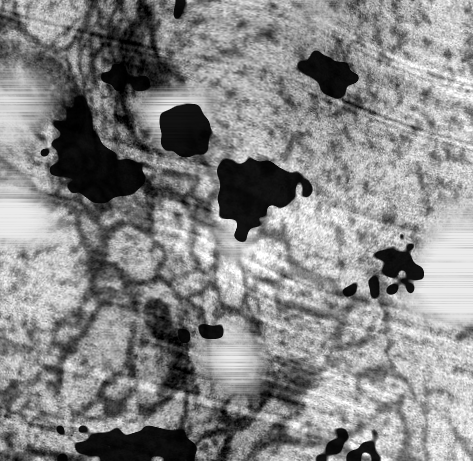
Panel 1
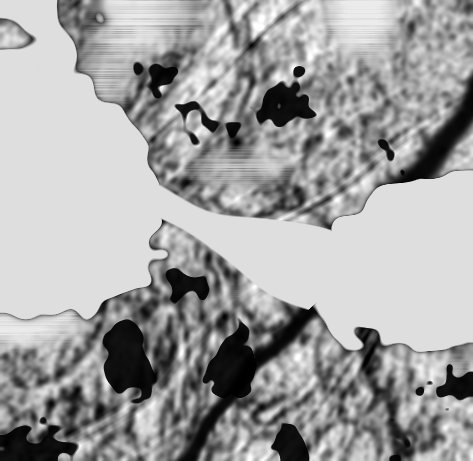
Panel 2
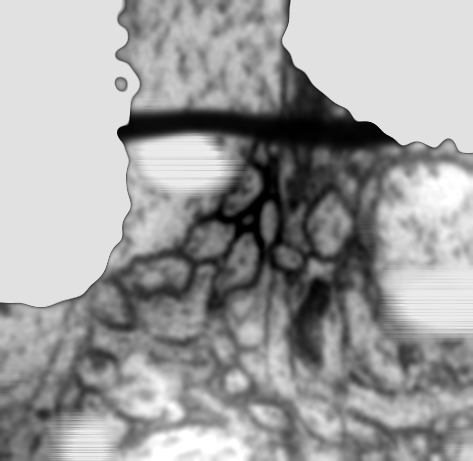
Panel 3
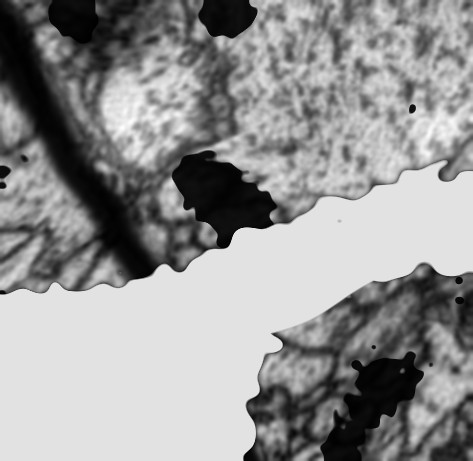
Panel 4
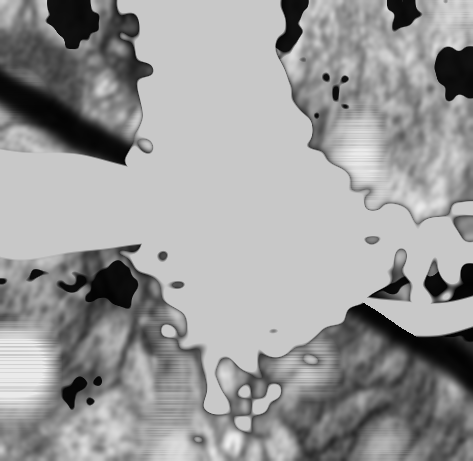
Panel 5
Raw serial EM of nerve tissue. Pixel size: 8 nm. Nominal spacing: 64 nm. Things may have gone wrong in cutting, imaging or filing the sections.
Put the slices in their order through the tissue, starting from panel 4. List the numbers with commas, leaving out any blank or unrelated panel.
4, 5, 2, 1, 3

